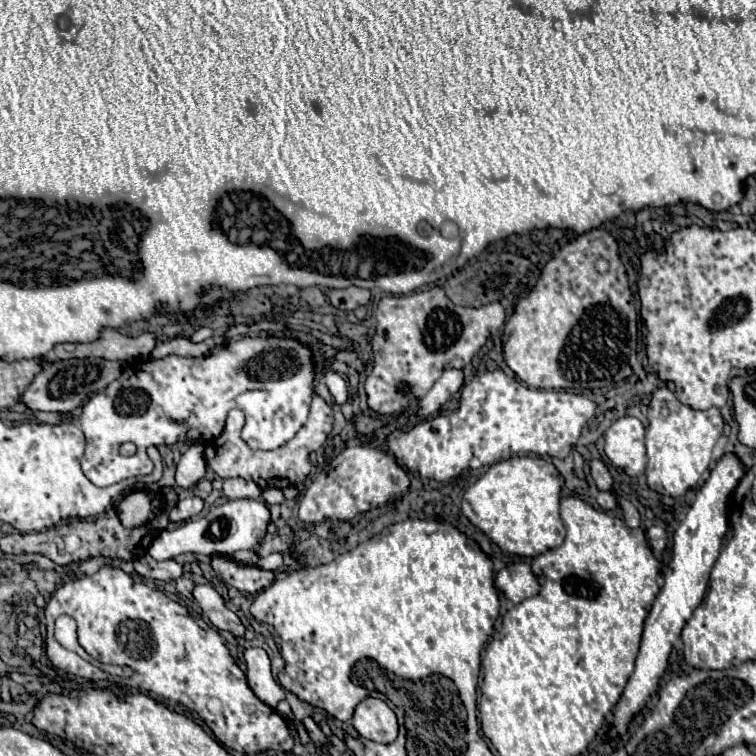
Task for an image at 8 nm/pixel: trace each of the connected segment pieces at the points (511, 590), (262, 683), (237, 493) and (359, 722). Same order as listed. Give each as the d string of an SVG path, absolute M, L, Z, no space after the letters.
M514 563L496 575L496 587L512 601L520 603L540 591L540 583L528 563Z
M246 649L246 677L252 691L272 709L284 699L284 689L274 681L268 653L262 649Z
M240 477L226 479L224 487L222 487L222 493L224 493L226 499L242 499L242 497L260 497L262 495L262 491L256 483L244 481Z
M366 697L356 705L350 723L362 739L392 743L398 735L398 723L394 711L382 699L374 697Z

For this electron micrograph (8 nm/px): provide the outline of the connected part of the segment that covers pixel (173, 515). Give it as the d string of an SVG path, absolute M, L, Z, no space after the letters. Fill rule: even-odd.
M186 497L182 501L178 501L178 505L170 511L170 521L172 523L182 523L186 519L196 517L204 507L204 501L200 497Z

